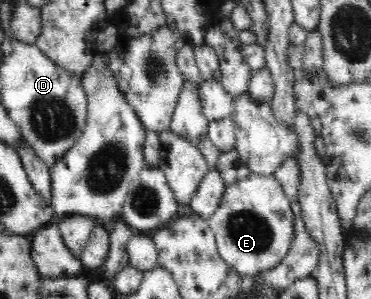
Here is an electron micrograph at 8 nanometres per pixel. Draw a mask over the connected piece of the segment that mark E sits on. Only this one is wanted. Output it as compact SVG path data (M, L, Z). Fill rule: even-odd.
M251 173L234 184L228 184L222 200L219 208L206 219L215 234L219 255L246 279L274 268L290 248L295 217L274 174Z

